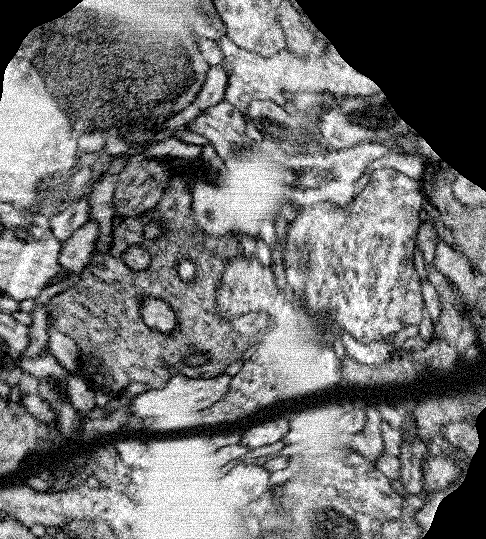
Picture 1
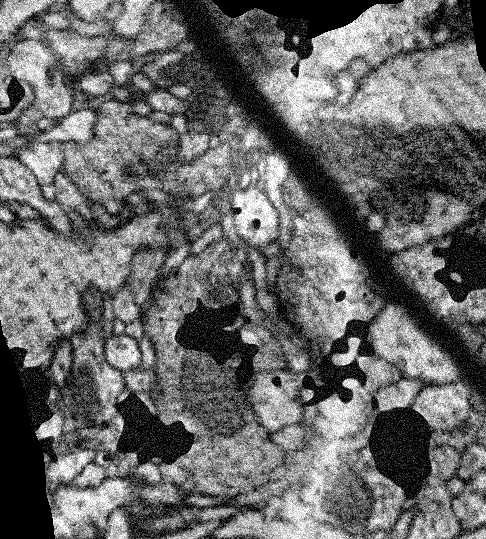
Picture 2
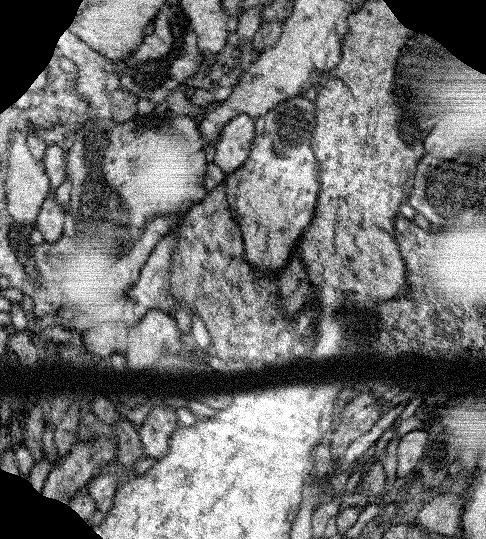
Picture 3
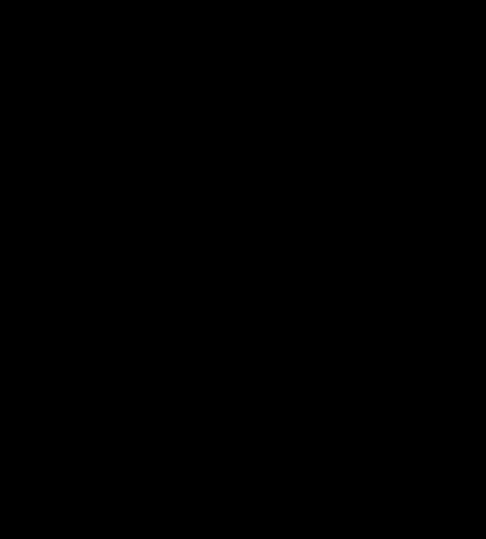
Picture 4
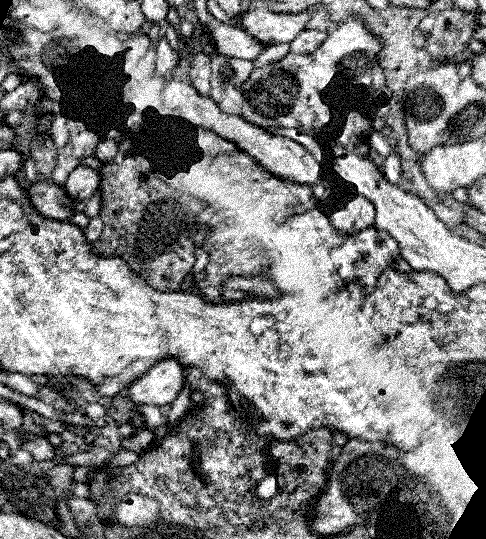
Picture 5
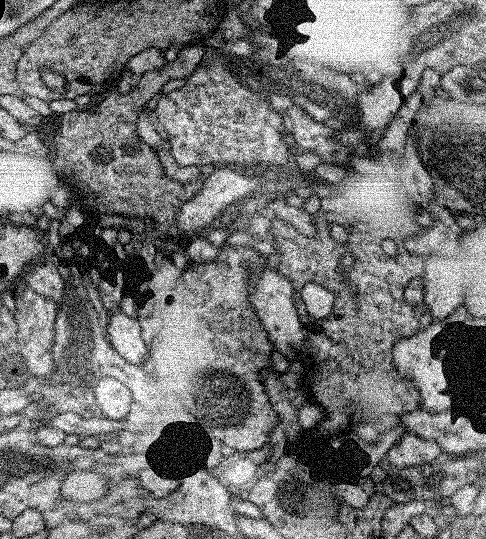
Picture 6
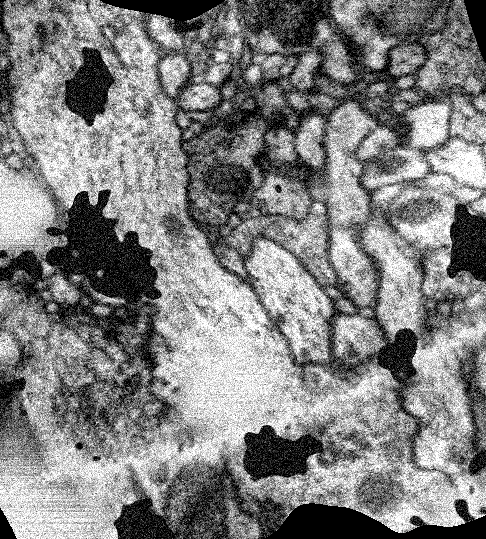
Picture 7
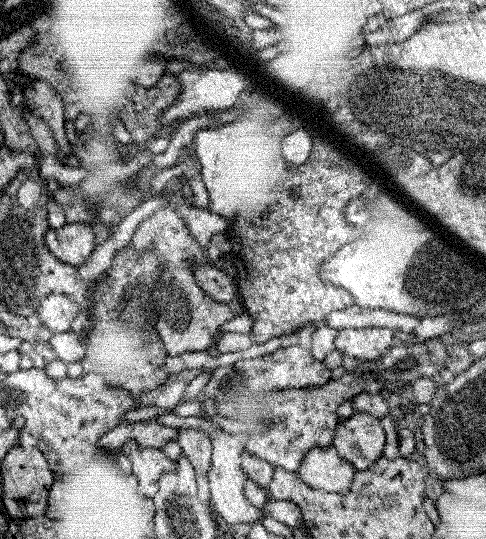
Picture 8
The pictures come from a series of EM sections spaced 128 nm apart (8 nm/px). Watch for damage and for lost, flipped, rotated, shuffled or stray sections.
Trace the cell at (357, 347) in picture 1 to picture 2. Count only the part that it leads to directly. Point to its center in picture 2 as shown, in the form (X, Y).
(191, 146)

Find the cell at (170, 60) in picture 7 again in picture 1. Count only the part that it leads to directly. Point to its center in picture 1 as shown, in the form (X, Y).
(270, 433)

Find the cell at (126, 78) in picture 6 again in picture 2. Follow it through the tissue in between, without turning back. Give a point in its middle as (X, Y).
(77, 125)

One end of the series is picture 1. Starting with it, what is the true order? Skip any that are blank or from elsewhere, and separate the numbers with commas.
1, 6, 8, 2, 3, 5, 7

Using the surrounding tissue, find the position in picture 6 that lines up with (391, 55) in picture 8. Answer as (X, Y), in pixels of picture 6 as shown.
(461, 111)

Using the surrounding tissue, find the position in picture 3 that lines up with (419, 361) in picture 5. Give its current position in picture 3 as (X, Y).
(382, 113)

